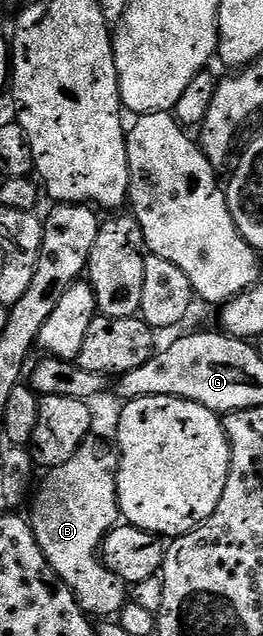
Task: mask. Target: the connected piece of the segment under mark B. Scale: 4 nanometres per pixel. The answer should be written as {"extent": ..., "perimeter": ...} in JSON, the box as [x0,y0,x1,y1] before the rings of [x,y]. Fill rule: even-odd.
{"extent":[28,434,128,618],"perimeter":[[[97,434],[91,435],[79,446],[76,454],[68,458],[59,468],[49,469],[45,473],[46,481],[37,485],[29,505],[28,523],[36,542],[49,562],[50,568],[72,590],[76,602],[82,611],[91,618],[114,618],[128,603],[128,585],[126,581],[106,569],[102,562],[100,549],[102,540],[120,523],[118,510],[118,449],[113,443],[101,440]]]}

